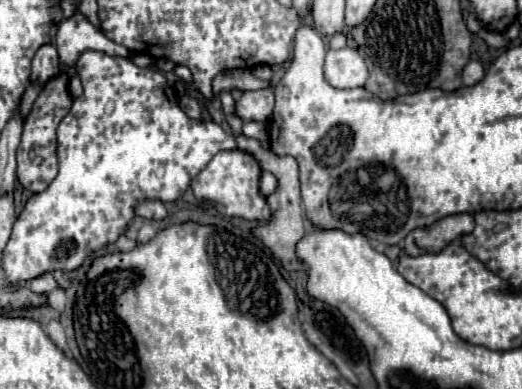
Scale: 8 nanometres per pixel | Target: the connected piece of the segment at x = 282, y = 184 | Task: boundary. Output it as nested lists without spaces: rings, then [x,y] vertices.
[[[221,92],[219,94],[219,100],[223,104],[223,112],[225,112],[225,118],[233,130],[233,136],[235,136],[235,142],[237,142],[237,148],[243,150],[243,152],[249,152],[263,170],[269,170],[271,174],[277,176],[279,180],[279,188],[275,190],[275,194],[271,194],[267,198],[269,202],[269,208],[271,208],[271,220],[253,228],[253,236],[259,238],[271,252],[275,258],[281,260],[283,268],[287,272],[291,270],[299,270],[301,268],[301,262],[297,260],[295,256],[295,244],[309,232],[309,222],[305,220],[305,210],[303,210],[303,202],[301,202],[301,194],[299,194],[299,166],[297,166],[297,160],[291,158],[291,156],[279,156],[275,154],[273,150],[265,150],[261,146],[259,140],[255,138],[247,138],[241,134],[241,126],[243,126],[243,120],[239,116],[235,116],[235,100],[229,92]]]

